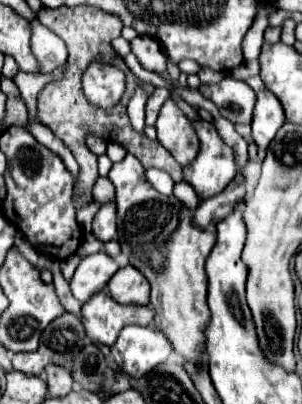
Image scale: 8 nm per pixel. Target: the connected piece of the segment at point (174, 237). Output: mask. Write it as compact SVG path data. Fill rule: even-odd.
M127 154L121 162L115 162L109 180L117 190L117 228L119 228L119 242L123 254L129 258L131 266L135 266L151 284L151 306L155 310L155 330L163 332L167 340L173 344L175 354L185 360L185 366L199 366L207 354L207 320L211 320L209 306L207 306L207 276L205 276L205 260L215 244L215 234L207 234L191 224L191 210L187 210L175 196L161 196L157 190L147 184L143 176L141 162Z

